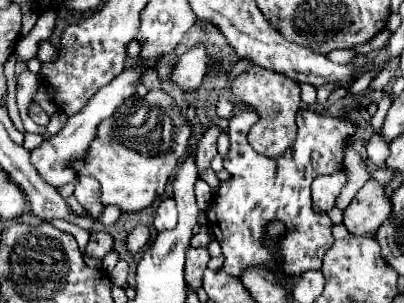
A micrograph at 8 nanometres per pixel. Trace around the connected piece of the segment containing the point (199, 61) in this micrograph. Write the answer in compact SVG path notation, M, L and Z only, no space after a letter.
M196 44L192 50L184 52L180 60L172 66L170 80L184 92L196 92L202 84L202 78L208 70L206 44Z

